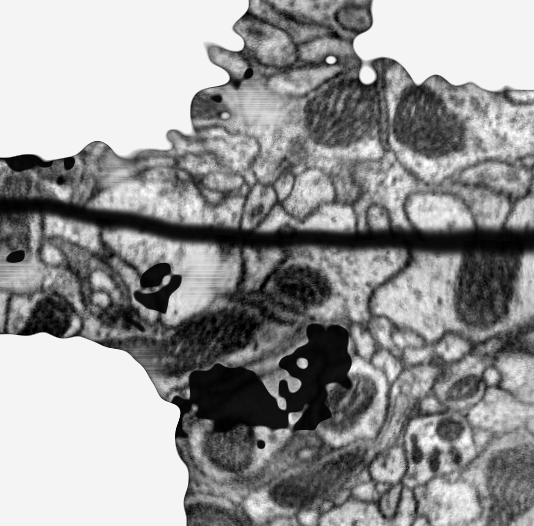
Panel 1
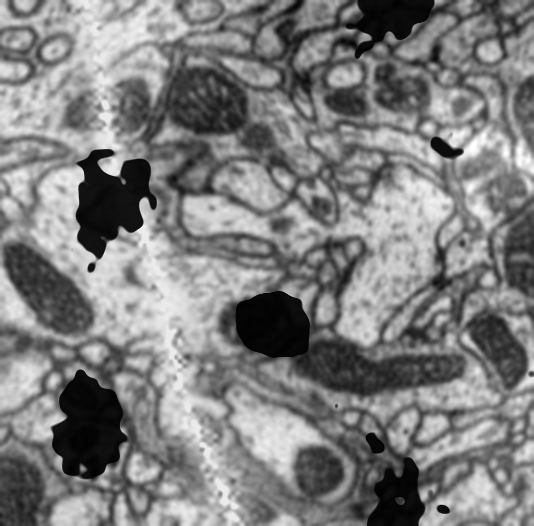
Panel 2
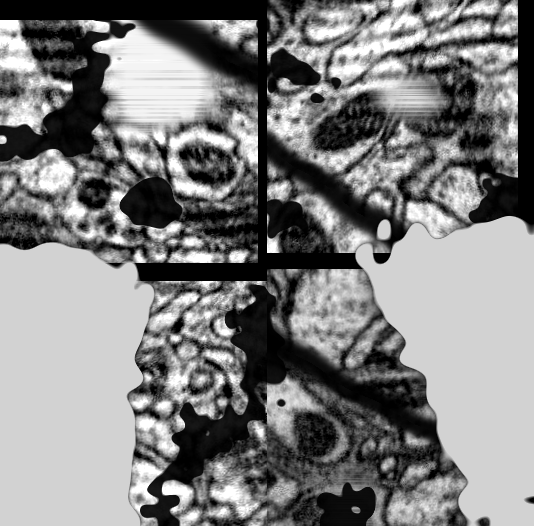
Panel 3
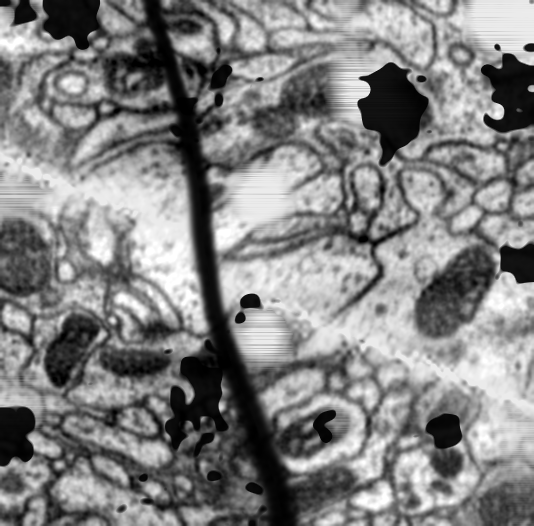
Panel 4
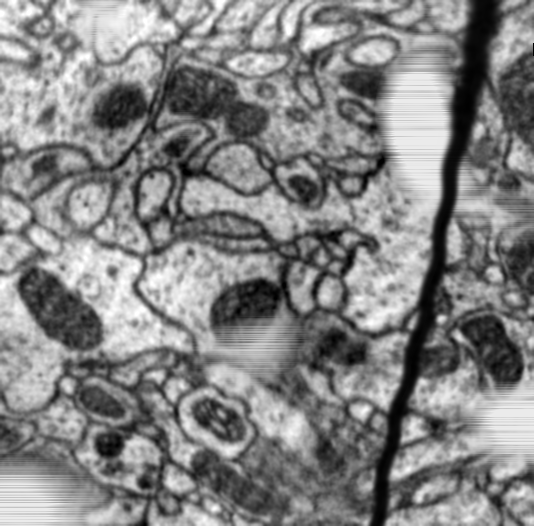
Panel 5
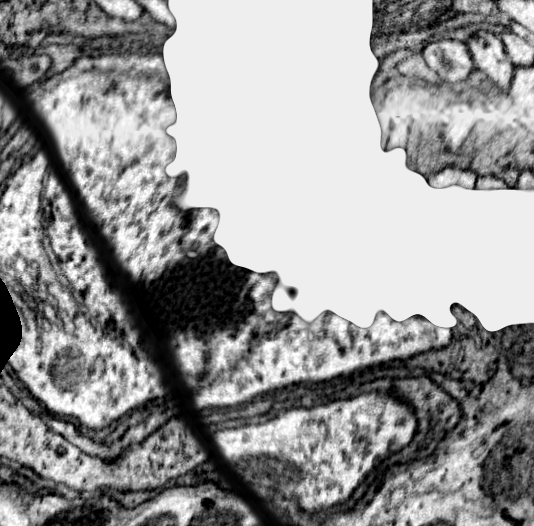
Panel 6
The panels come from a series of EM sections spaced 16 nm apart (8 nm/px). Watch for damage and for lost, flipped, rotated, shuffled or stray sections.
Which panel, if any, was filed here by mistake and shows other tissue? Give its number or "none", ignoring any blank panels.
6

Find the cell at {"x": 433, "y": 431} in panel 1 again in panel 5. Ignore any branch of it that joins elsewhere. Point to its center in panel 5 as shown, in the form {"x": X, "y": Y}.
{"x": 114, "y": 457}

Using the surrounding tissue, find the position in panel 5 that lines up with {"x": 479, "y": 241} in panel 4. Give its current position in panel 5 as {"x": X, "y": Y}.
{"x": 30, "y": 262}

